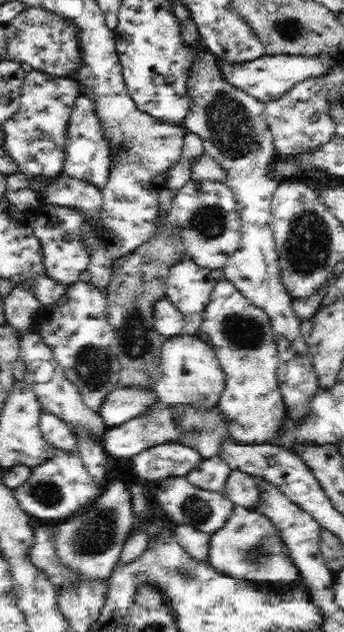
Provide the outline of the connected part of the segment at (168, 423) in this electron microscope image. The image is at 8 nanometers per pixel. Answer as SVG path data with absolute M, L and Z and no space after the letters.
M157 402L141 415L121 425L107 427L101 442L106 456L114 459L133 458L143 450L167 442L189 445L191 449L197 449L203 458L209 459L220 455L219 447L227 437L231 438L231 434L227 431L223 412L220 411L218 405L211 408L210 411L203 412L203 410L197 410L187 404L171 406Z

